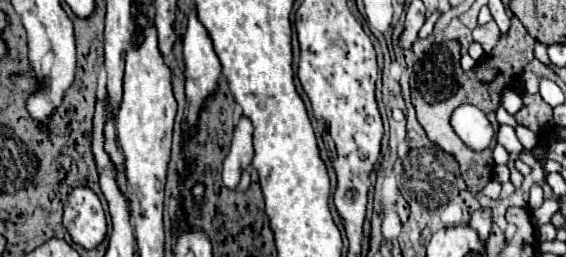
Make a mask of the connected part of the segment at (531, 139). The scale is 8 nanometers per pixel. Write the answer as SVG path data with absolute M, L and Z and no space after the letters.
M517 126L517 138L521 140L521 144L527 148L527 150L533 150L539 142L539 136L535 132L531 132L529 128L525 126Z

